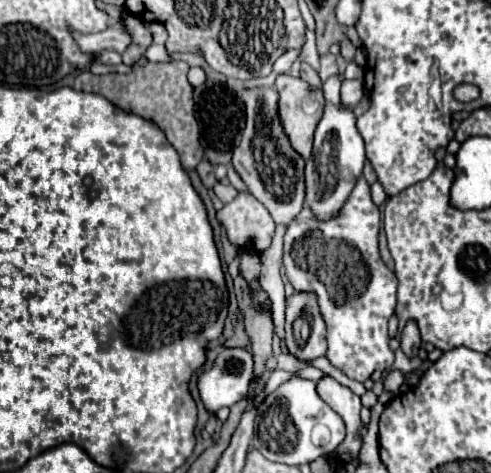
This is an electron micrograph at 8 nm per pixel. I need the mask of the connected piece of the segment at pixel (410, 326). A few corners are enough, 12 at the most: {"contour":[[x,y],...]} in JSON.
{"contour":[[410,320],[400,336],[402,352],[418,356],[418,326]]}

